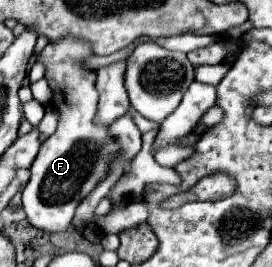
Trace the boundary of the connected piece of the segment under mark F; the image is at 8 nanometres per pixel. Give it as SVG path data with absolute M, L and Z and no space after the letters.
M75 36L49 42L37 54L37 62L45 66L45 78L53 92L59 126L55 134L41 144L31 166L31 178L23 190L23 210L29 222L45 232L69 228L79 202L99 184L99 180L103 180L103 176L107 176L111 160L119 154L119 144L109 134L109 128L95 124L99 96L95 90L95 70L85 62L89 56L93 56L91 44Z

